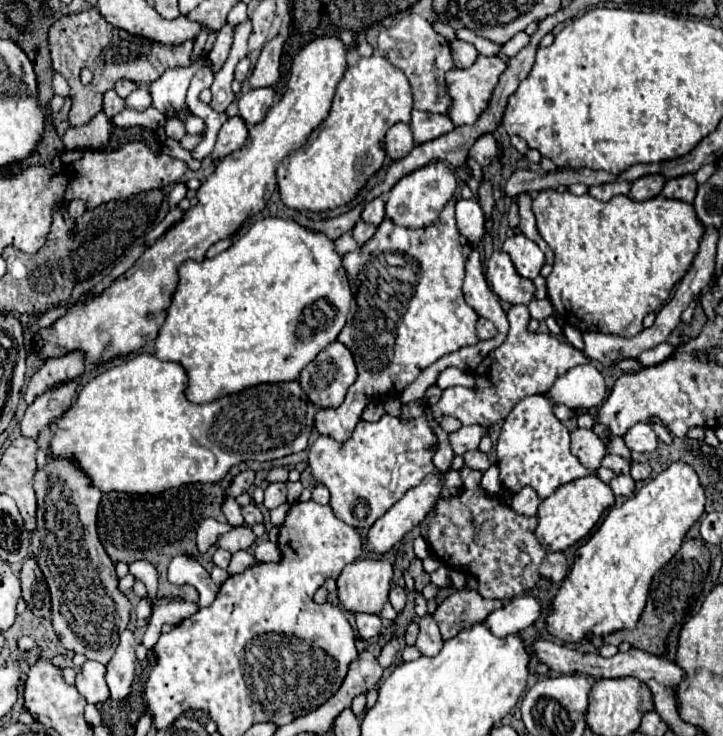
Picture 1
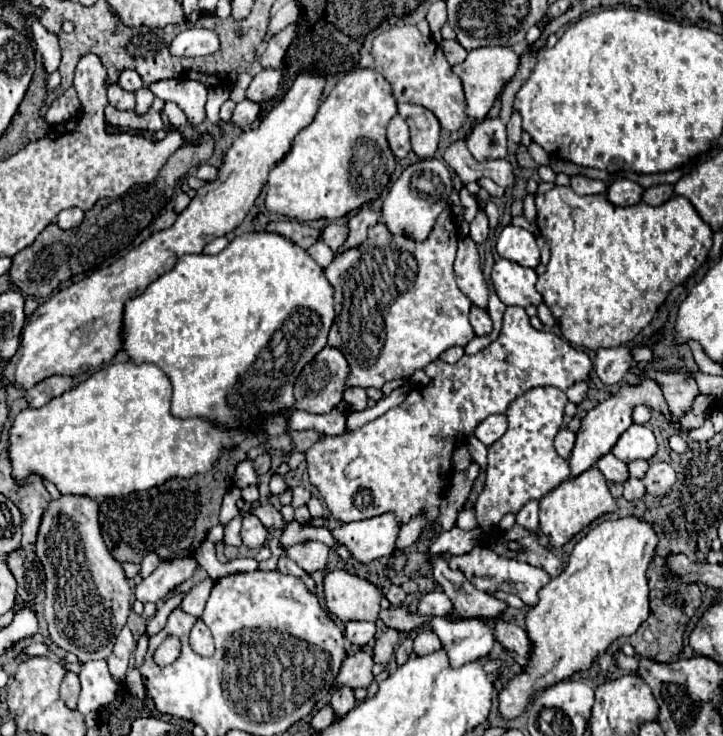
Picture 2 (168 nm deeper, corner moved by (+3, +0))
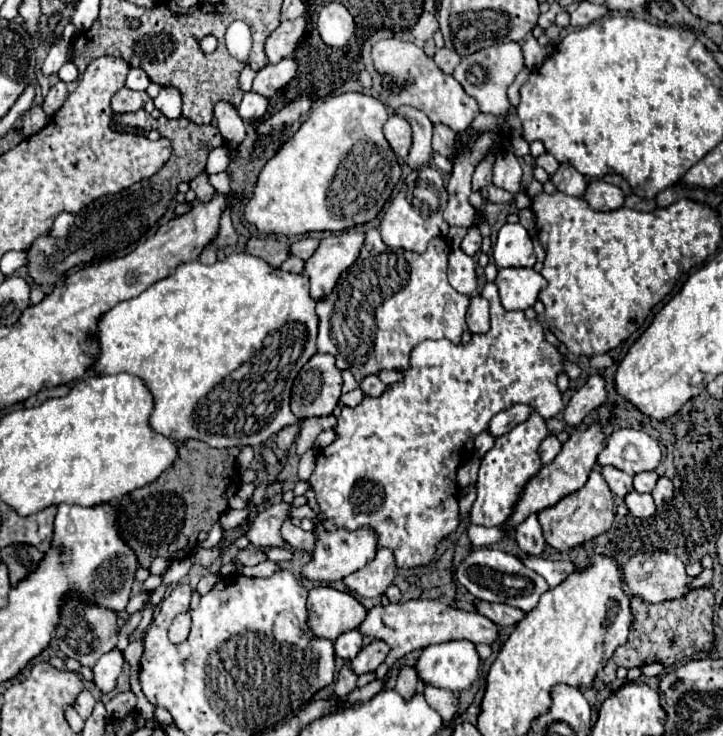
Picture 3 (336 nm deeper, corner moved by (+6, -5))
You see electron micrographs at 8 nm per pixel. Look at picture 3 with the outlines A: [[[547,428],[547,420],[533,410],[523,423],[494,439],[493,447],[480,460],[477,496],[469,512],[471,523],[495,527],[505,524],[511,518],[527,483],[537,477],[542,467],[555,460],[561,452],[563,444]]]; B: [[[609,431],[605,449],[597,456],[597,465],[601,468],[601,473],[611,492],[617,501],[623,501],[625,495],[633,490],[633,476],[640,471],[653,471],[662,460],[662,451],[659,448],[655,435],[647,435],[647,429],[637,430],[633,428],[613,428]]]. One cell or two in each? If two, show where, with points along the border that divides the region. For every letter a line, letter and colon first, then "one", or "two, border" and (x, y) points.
A: two, border (549, 433), (538, 445), (538, 455), (544, 464)
B: two, border (600, 466), (610, 464), (632, 476)

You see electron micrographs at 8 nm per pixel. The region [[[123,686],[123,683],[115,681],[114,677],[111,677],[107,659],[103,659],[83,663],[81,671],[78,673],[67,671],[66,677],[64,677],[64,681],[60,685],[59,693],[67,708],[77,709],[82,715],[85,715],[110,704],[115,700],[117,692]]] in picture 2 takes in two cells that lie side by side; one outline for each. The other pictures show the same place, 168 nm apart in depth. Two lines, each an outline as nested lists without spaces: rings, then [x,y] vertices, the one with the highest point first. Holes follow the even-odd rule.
[[[107,659],[83,663],[78,672],[81,691],[77,710],[82,715],[97,711],[115,700],[123,683],[111,677]]]
[[[67,671],[66,677],[64,677],[64,681],[59,688],[60,698],[67,708],[77,709],[80,691],[81,682],[79,682],[78,673]]]

